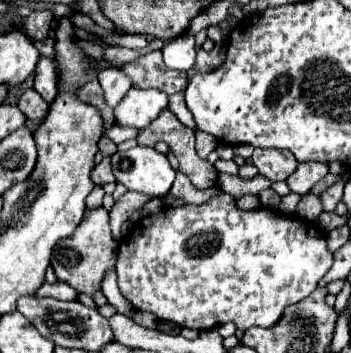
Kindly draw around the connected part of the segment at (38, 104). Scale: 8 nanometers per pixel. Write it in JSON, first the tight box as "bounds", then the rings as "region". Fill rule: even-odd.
{"bounds":[18,88,48,120],"region":[[[32,88],[20,96],[18,108],[28,120],[44,120],[44,116],[48,114],[48,102],[44,102],[44,98]]]}

